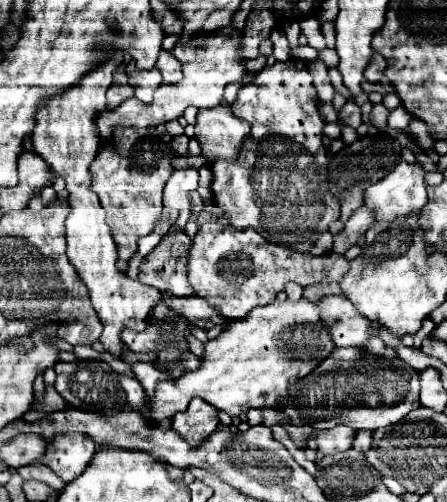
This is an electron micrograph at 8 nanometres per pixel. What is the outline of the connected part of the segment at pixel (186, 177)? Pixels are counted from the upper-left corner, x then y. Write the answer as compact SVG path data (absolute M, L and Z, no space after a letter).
M174 170L164 186L164 208L190 208L190 190L196 190L196 186L196 170Z

